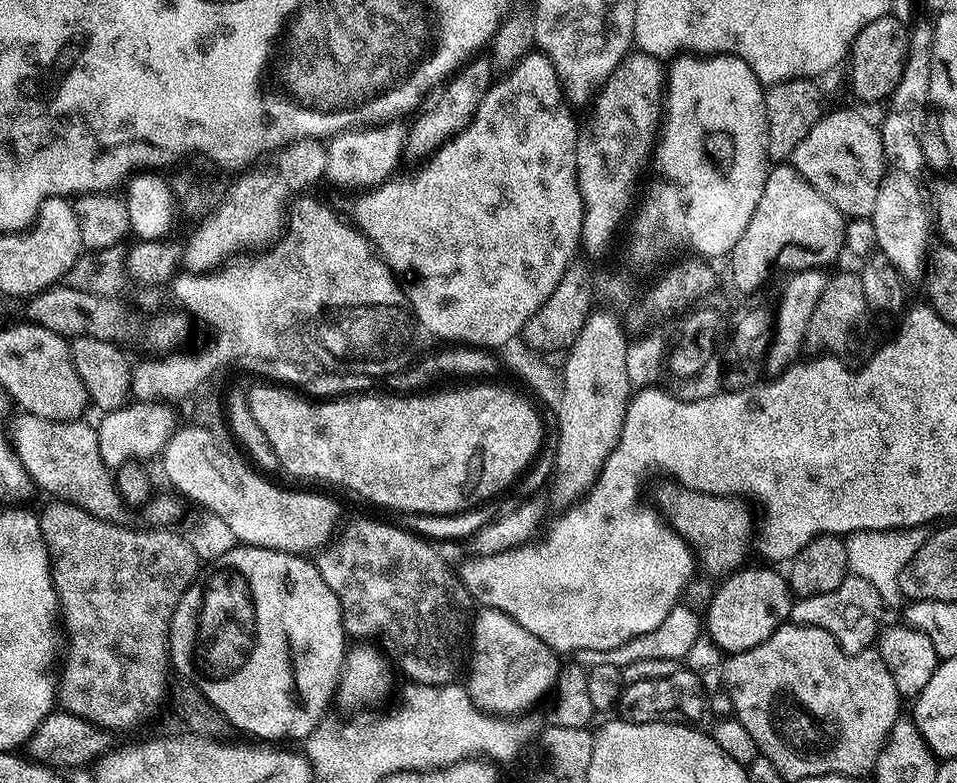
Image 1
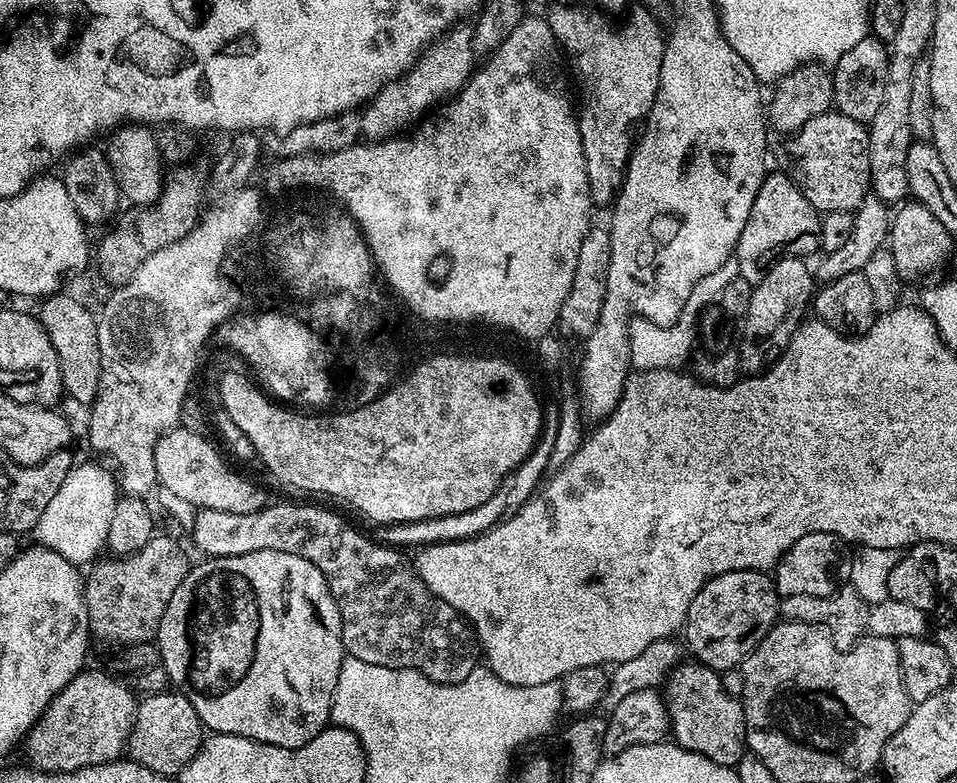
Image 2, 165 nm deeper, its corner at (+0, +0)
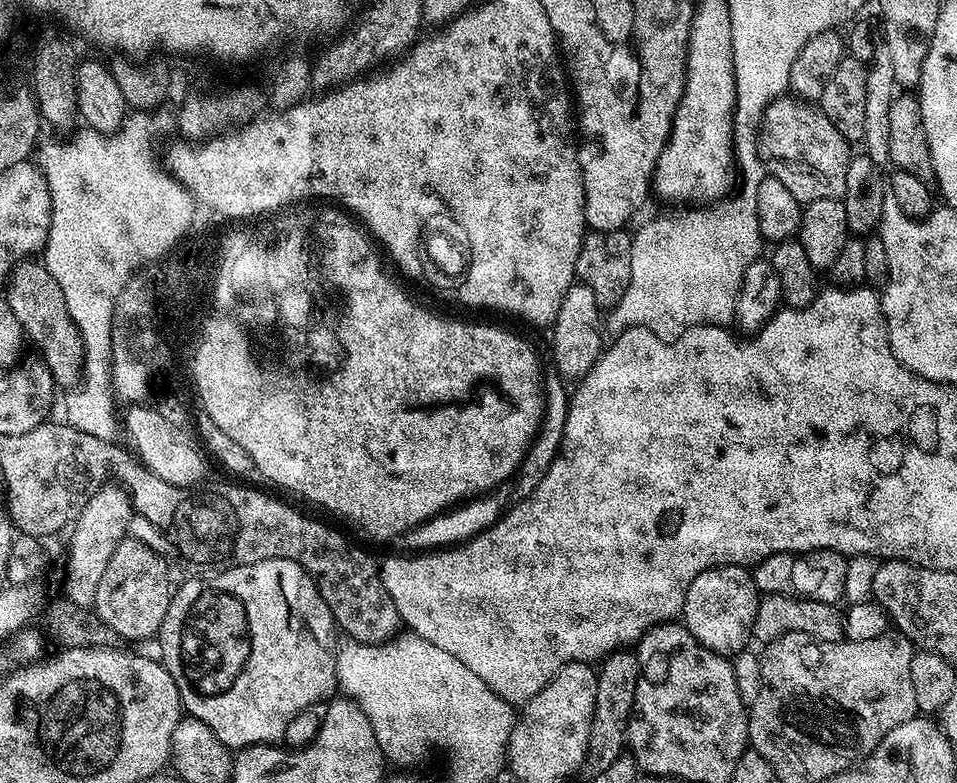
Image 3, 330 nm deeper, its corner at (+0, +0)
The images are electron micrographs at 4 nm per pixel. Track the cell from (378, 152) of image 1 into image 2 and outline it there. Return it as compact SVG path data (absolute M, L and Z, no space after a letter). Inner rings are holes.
M453 26L445 35L433 40L424 49L416 65L408 71L407 76L399 76L368 101L366 107L359 113L359 117L360 131L369 141L399 137L405 131L404 125L412 123L415 125L435 100L443 101L449 94L459 92L467 84L469 76L474 71L473 29L464 27Z

